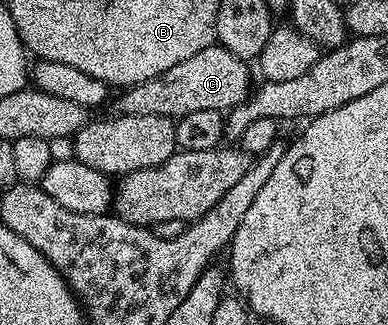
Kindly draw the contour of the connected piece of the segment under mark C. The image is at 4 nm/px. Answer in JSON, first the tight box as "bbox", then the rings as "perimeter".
{"bbox":[111,45,251,121],"perimeter":[[[214,45],[187,57],[187,61],[179,61],[179,65],[167,69],[159,77],[124,88],[116,94],[119,96],[112,98],[111,111],[113,115],[152,115],[168,117],[173,121],[199,109],[228,113],[251,94],[249,67],[246,60],[235,57],[235,53],[226,47]]]}

